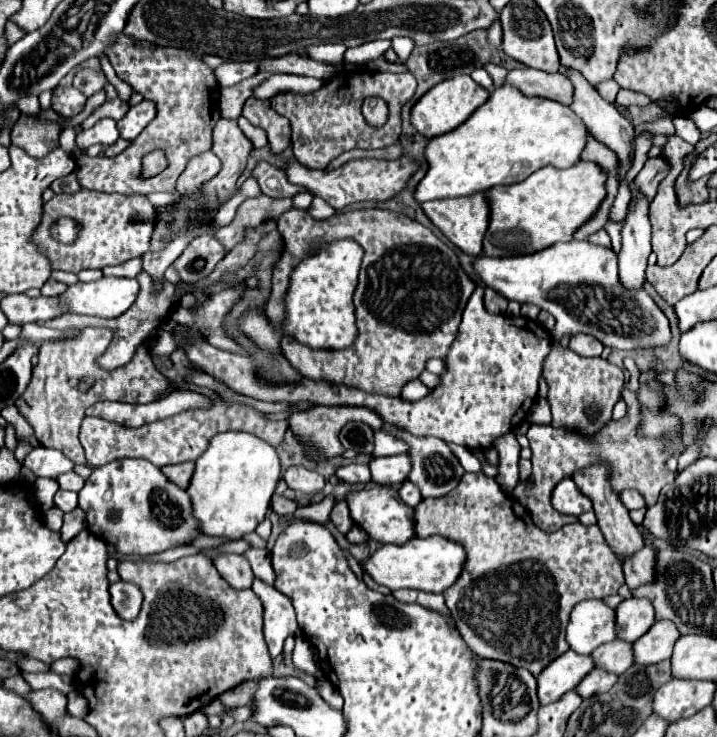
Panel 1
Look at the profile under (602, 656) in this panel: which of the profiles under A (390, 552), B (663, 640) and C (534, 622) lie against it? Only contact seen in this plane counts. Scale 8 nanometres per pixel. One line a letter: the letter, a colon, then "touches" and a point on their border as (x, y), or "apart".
A: apart
B: touches (632, 654)
C: apart

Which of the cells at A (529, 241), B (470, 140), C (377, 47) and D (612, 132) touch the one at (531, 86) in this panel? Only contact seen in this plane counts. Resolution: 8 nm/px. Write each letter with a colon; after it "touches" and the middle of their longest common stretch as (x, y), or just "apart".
A: apart
B: touches (535, 95)
C: apart
D: touches (572, 88)

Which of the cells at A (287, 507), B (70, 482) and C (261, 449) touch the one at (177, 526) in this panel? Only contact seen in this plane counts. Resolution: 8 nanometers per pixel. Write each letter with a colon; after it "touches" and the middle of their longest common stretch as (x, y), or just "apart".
A: apart
B: touches (82, 486)
C: touches (190, 511)

